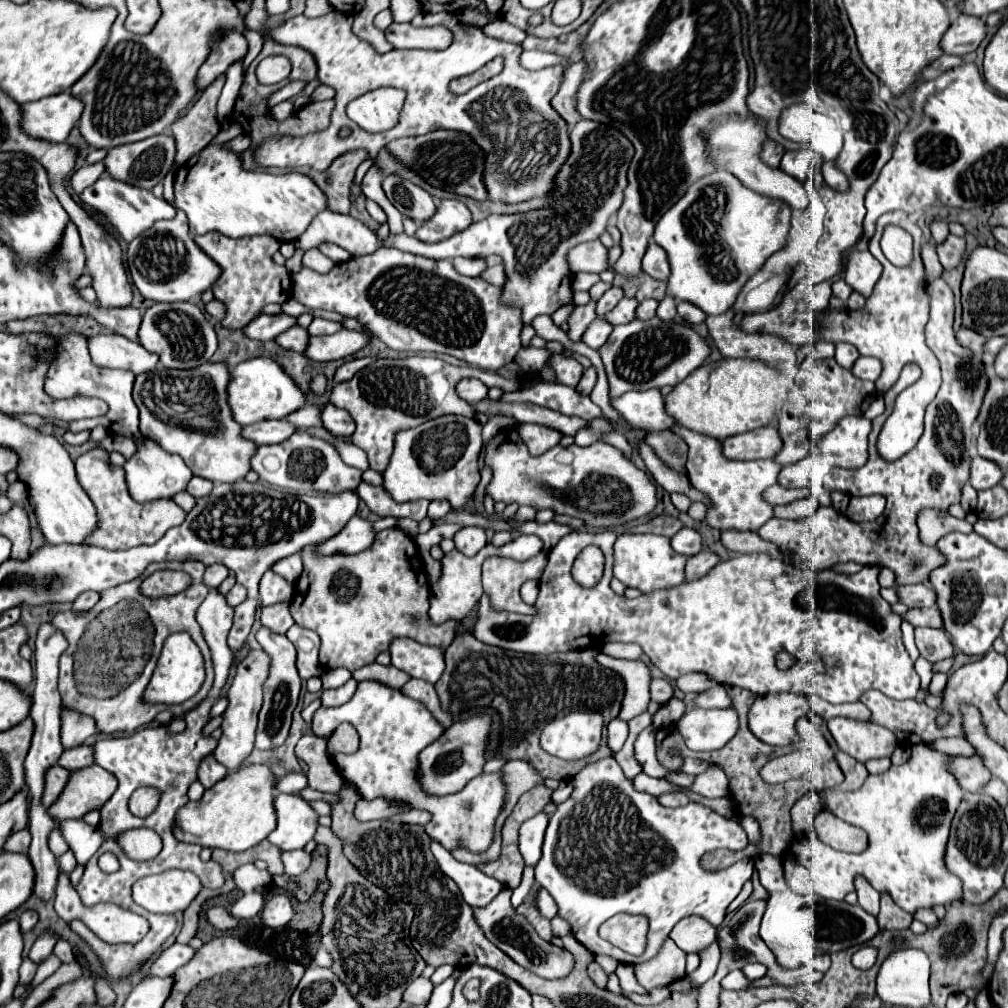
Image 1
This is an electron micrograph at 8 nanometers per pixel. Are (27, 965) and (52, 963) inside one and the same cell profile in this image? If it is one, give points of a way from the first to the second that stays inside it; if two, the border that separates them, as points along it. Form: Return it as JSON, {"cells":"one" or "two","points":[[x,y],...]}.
{"cells":"two","points":[[30,984],[30,982],[34,979],[36,971],[40,966],[41,962]]}

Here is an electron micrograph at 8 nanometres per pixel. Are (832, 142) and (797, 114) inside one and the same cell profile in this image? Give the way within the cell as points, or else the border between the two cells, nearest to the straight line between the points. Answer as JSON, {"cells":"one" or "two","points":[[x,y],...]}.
{"cells":"one","points":[[813,132]]}

